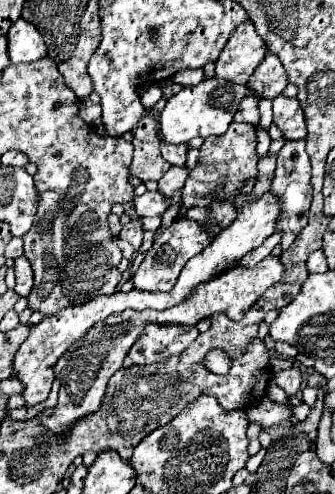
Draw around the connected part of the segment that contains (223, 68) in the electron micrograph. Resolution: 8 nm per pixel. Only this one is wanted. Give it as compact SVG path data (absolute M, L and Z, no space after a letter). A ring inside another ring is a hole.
M247 19L233 29L227 45L215 61L215 75L233 83L247 83L257 65L267 55L265 41L257 35L255 25Z

